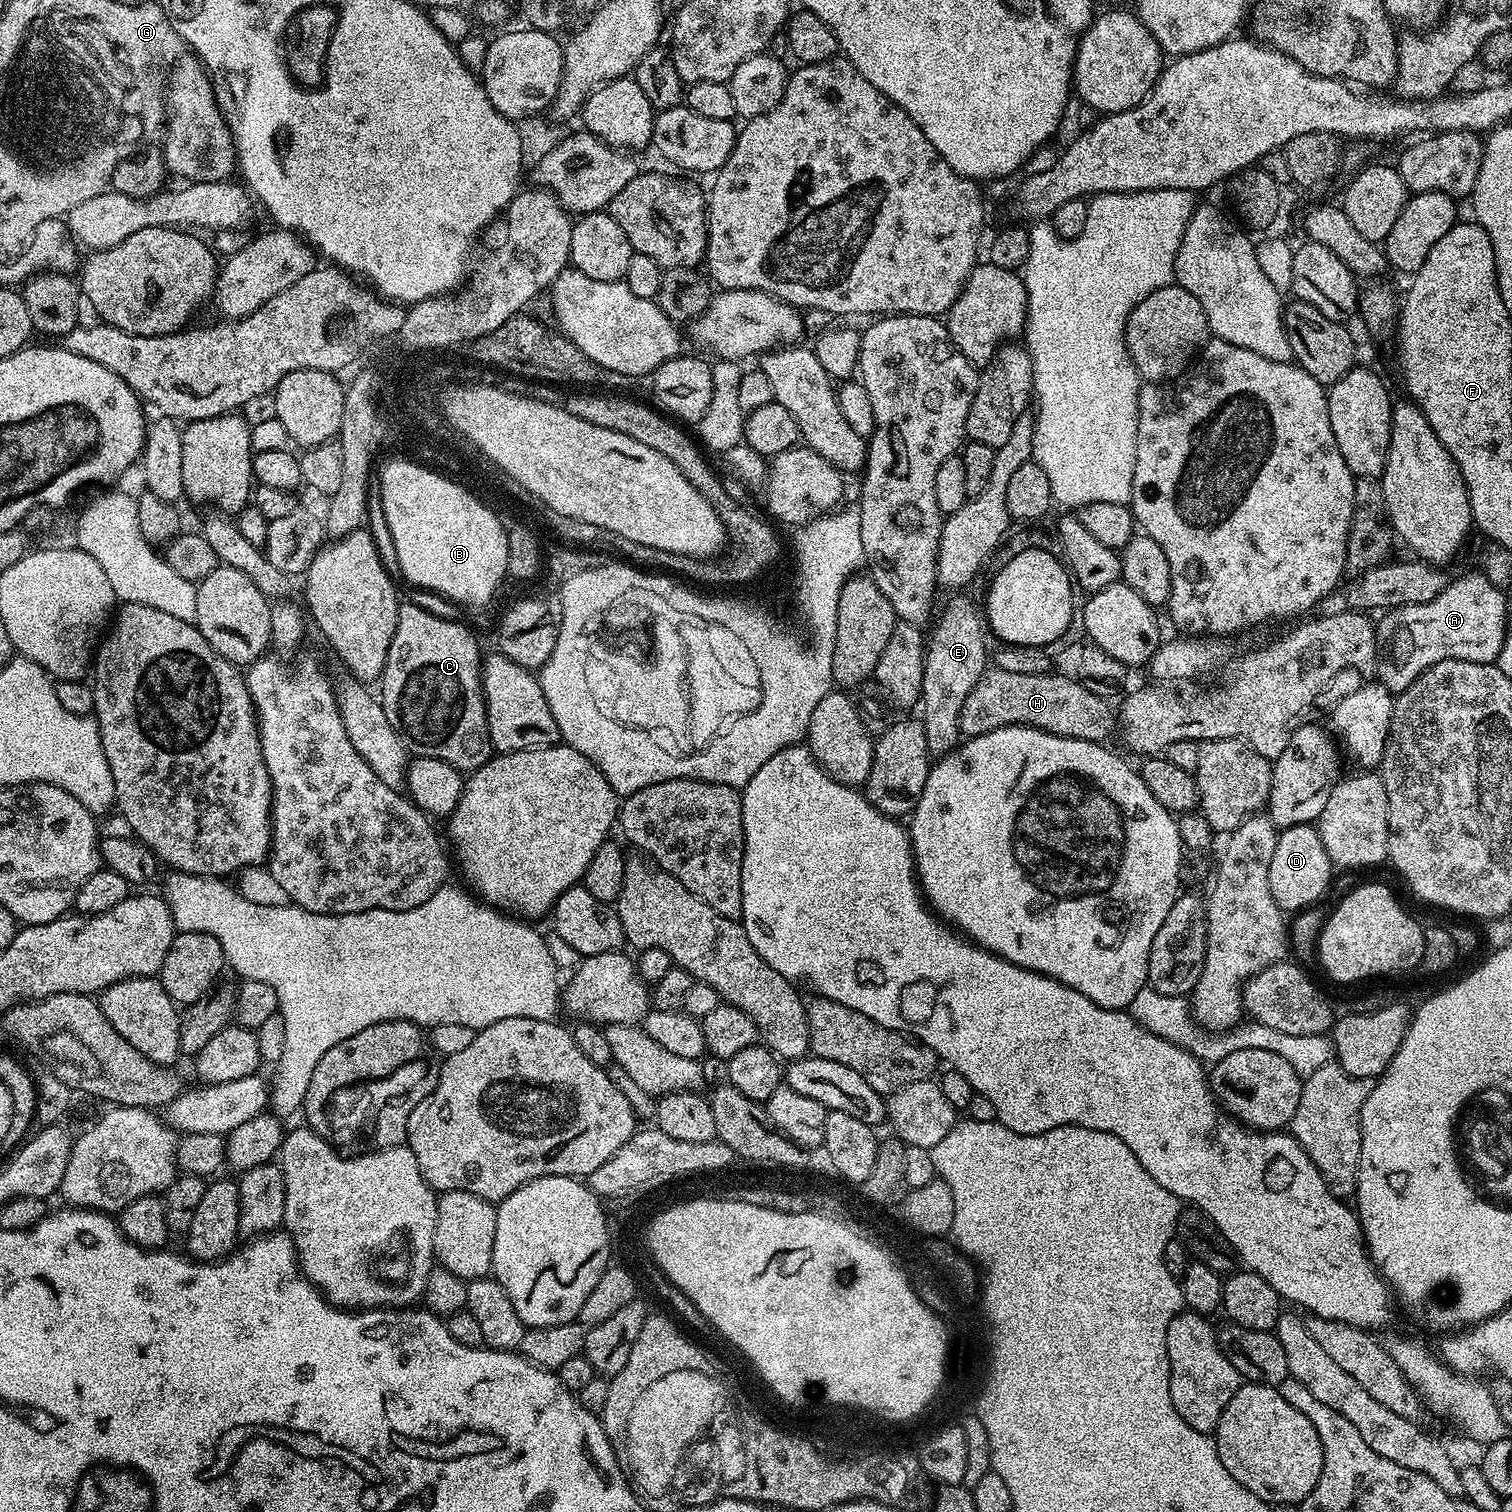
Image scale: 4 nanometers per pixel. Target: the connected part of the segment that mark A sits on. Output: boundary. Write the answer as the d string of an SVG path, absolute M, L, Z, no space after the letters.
M1473 570L1456 580L1451 579L1437 598L1414 606L1391 608L1377 621L1378 659L1376 676L1379 683L1392 694L1405 692L1430 666L1442 661L1495 663L1500 656L1505 631L1510 626L1505 591L1494 586L1484 574Z

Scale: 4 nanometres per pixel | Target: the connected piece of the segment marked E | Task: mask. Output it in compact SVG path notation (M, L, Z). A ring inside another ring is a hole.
M956 594L953 596L956 597L949 600L932 636L930 634L924 658L923 694L920 703L922 714L920 714L920 718L926 730L928 751L936 756L947 755L953 748L959 745L962 738L960 730L962 706L965 705L970 691L977 685L978 678L984 675L988 668L988 654L986 658L986 640L984 638L986 630L981 613L979 616L974 610L976 606L969 595Z

